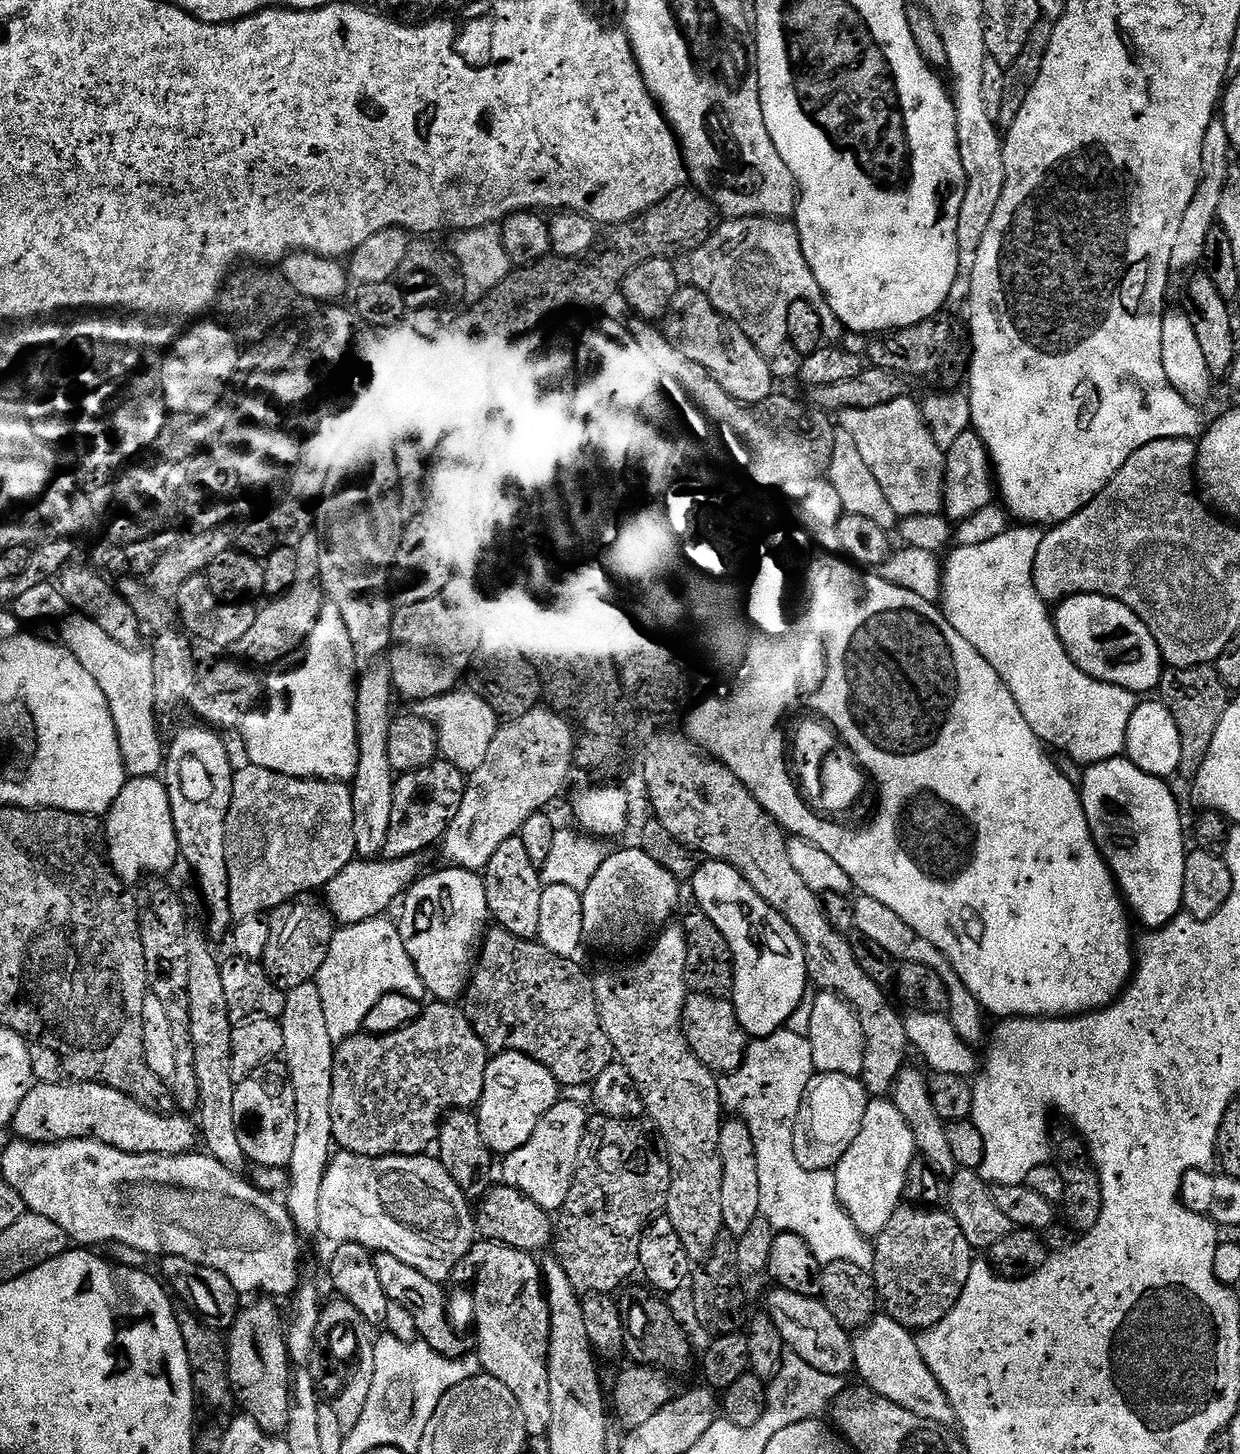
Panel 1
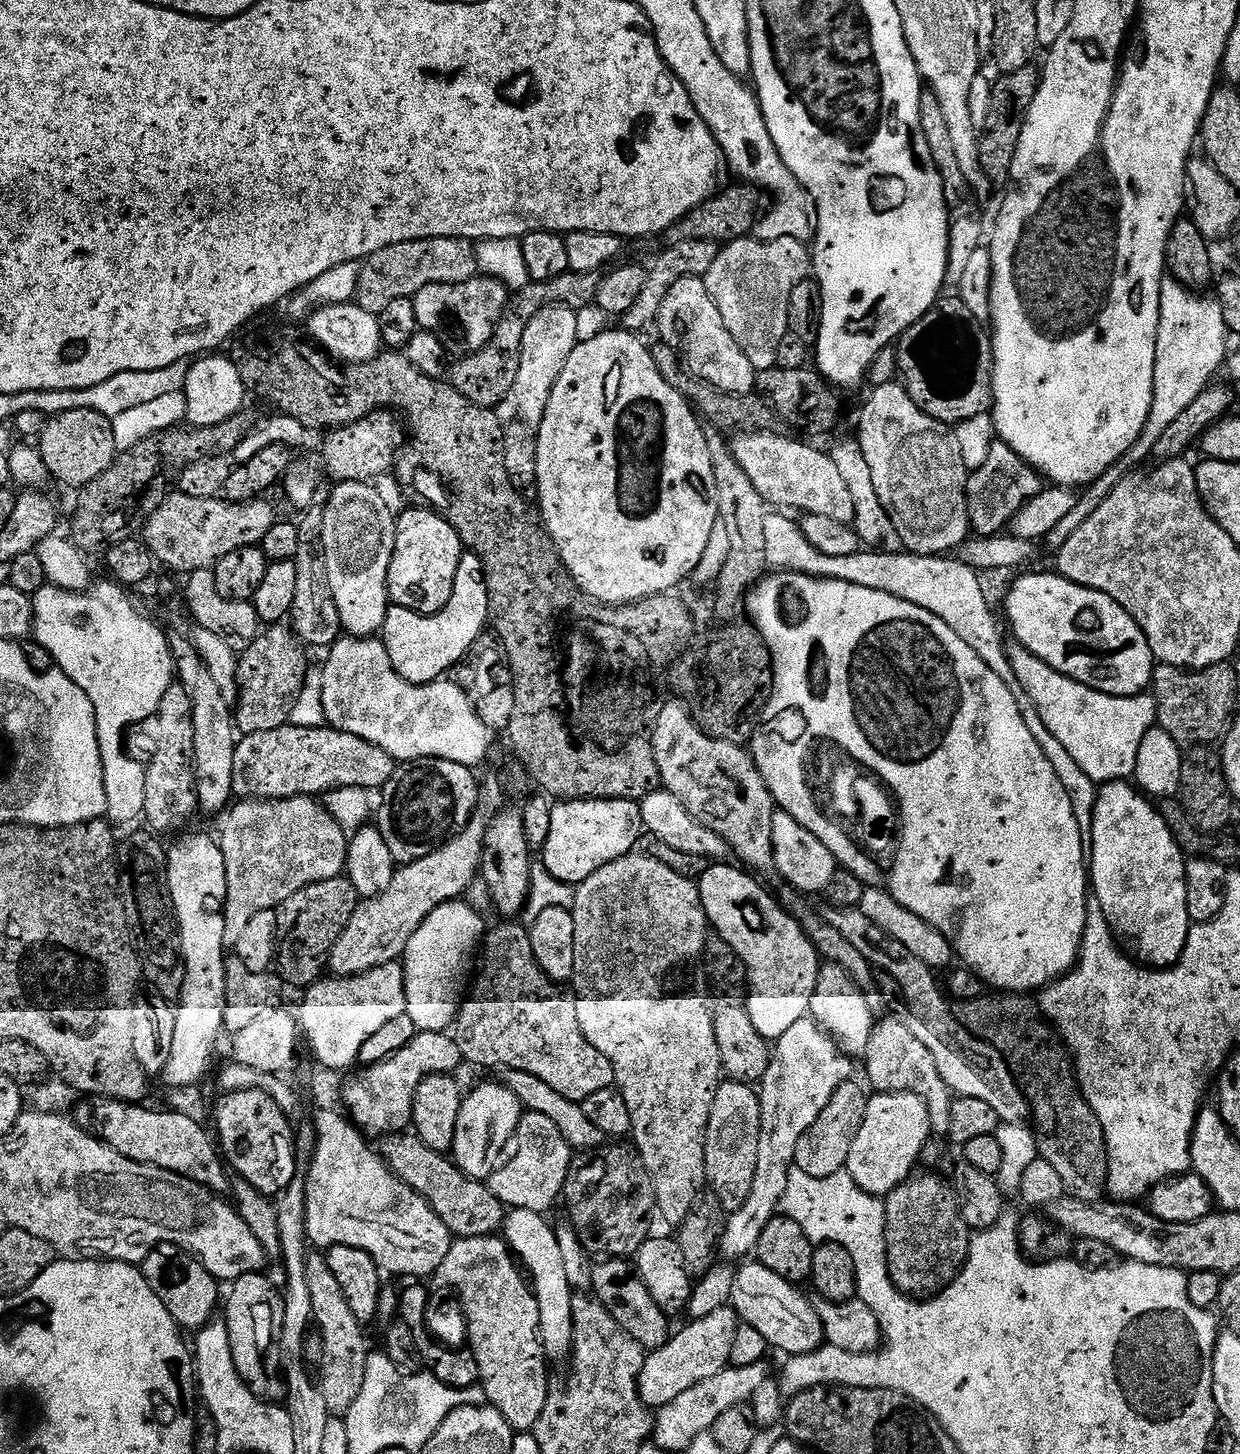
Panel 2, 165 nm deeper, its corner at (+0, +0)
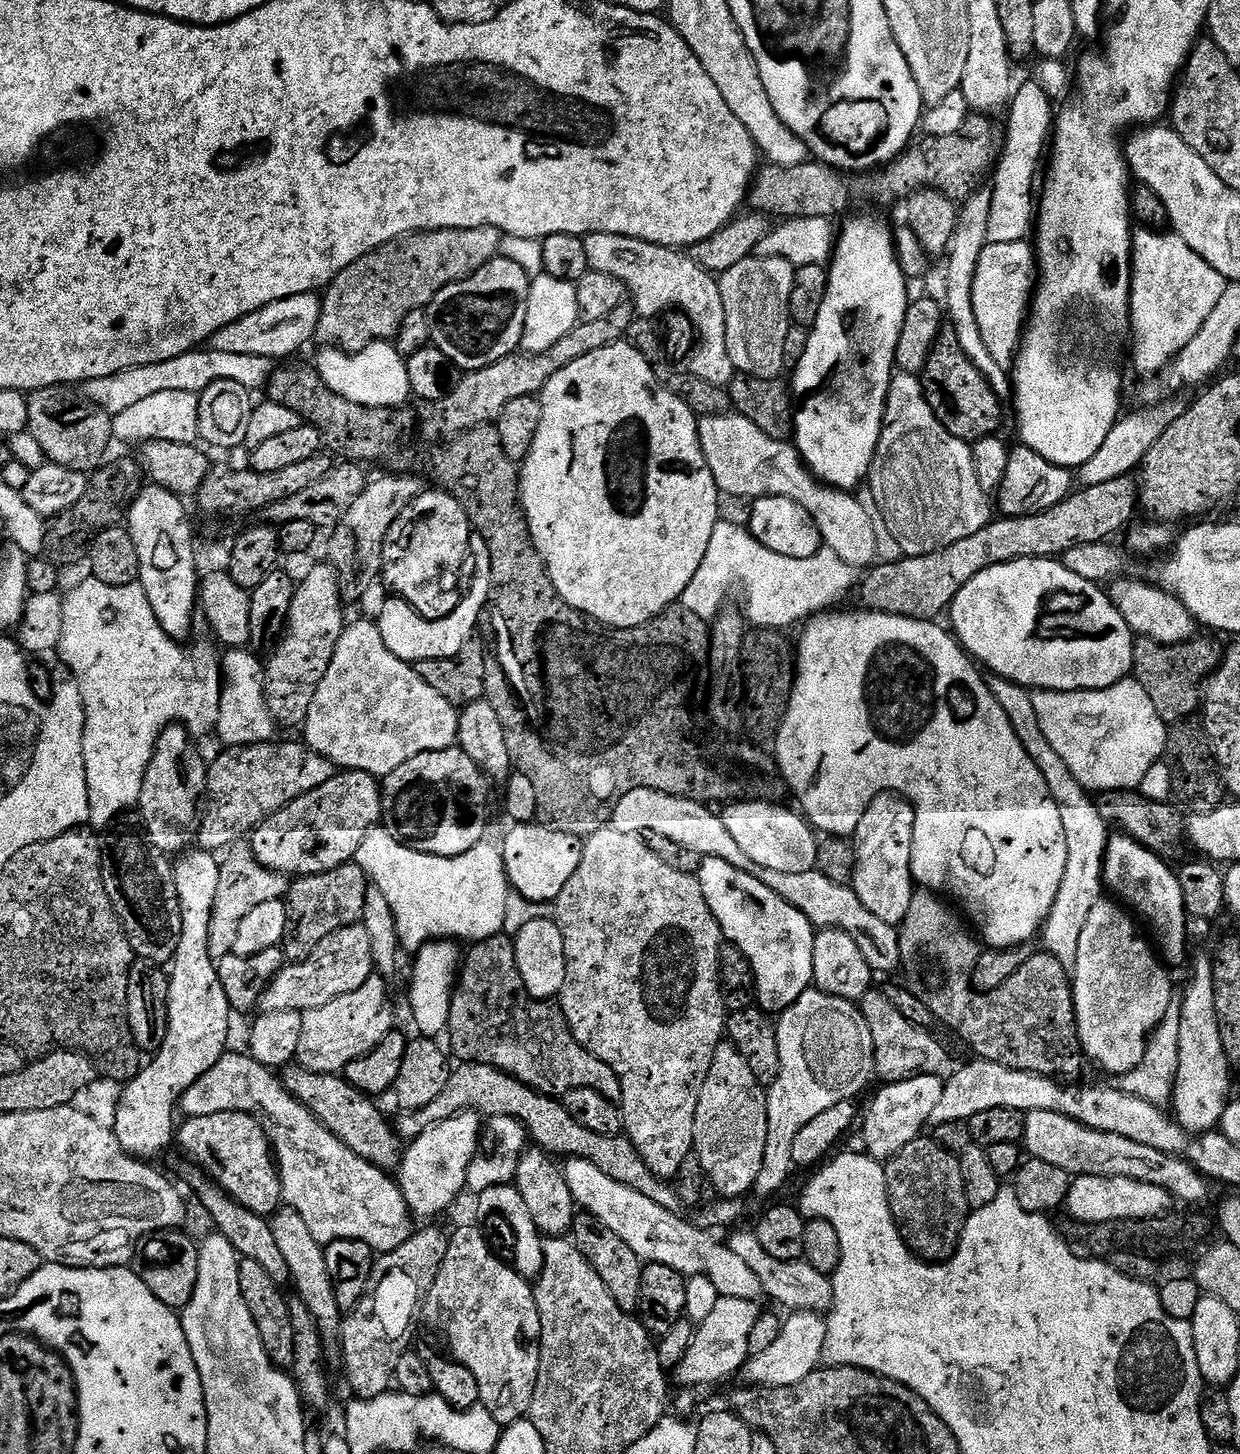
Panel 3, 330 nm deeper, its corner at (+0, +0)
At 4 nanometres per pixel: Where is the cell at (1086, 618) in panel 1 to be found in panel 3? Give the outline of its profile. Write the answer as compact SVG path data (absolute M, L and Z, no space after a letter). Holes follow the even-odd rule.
M1056 558L1015 560L1006 562L1002 566L990 566L990 570L982 570L982 574L974 574L974 578L970 578L970 582L966 582L962 590L958 590L950 609L950 617L952 616L950 628L956 639L960 641L961 648L972 657L977 665L983 666L991 675L1000 676L1004 680L1020 684L1029 690L1041 692L1100 692L1104 688L1114 686L1119 680L1129 679L1136 649L1134 633L1130 630L1126 618L1122 618L1111 595L1105 589L1103 592L1100 588L1103 587L1099 583L1086 578L1078 578L1078 574L1070 574L1070 570L1066 570L1064 563Z

